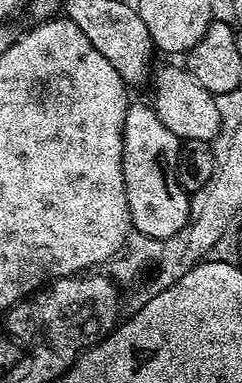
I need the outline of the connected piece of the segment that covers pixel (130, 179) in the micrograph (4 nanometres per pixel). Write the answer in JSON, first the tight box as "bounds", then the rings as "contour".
{"bounds":[122,102,192,239],"contour":[[[131,102],[122,130],[122,172],[133,230],[153,239],[167,239],[189,223],[192,199],[178,180],[180,141],[160,121],[149,102]]]}

